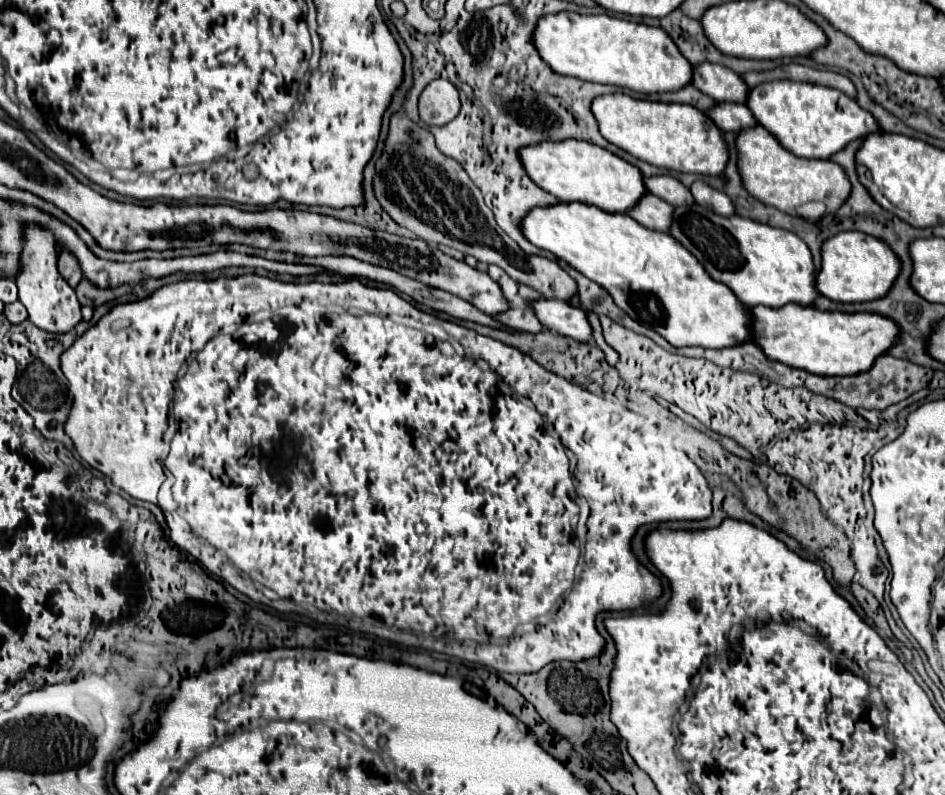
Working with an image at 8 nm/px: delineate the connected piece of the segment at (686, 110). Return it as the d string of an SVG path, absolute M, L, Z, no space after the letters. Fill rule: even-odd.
M622 93L596 97L592 113L598 119L600 133L630 155L656 167L682 173L700 173L720 177L728 163L728 145L716 123L698 107L684 103L654 103L632 99Z

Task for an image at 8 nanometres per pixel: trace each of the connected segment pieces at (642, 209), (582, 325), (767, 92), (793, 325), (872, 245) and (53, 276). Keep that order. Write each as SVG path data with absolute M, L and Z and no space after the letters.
M646 195L632 211L628 211L628 215L644 227L662 233L668 233L670 223L674 223L674 207L656 195Z
M538 299L530 301L530 309L534 311L544 329L558 331L582 343L588 343L592 339L592 329L586 319L586 313L582 309L568 305L566 301Z
M768 81L758 87L754 87L748 95L746 103L756 121L768 129L788 151L792 151L798 157L806 159L830 159L834 153L844 149L854 139L864 139L870 133L882 133L880 123L874 119L874 115L866 109L862 109L856 99L850 99L842 91L836 91L832 87L822 87L814 83L794 83L794 81Z
M796 303L770 309L770 307L754 307L754 343L762 347L762 351L784 365L810 371L814 375L854 375L868 371L874 361L894 347L894 335L898 335L898 327L894 327L892 319L886 319L878 313L840 313L840 311L820 311L816 307L802 307Z
M846 231L830 237L822 245L822 269L818 273L818 291L842 303L860 303L860 301L874 301L884 297L898 273L900 273L900 259L886 247L884 239L874 239L862 231Z
M28 223L24 227L24 253L22 253L22 273L16 277L18 285L18 299L28 309L28 319L50 333L68 333L72 331L80 321L80 303L76 299L74 289L62 279L62 275L56 269L56 257L54 257L54 237L50 231L46 231L40 225Z

